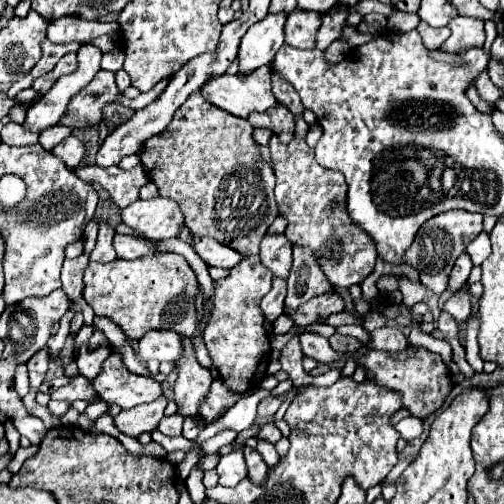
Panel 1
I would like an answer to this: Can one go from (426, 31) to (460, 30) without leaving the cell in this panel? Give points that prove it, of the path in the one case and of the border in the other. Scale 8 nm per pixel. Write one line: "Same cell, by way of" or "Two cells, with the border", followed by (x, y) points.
Two cells, with the border (439, 50), (439, 47), (450, 37), (450, 29), (448, 28), (448, 26)

